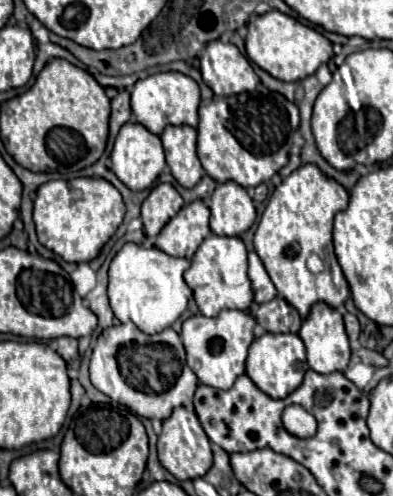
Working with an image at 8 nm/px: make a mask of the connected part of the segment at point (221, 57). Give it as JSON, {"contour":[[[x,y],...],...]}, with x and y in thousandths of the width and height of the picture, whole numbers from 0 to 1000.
{"contour":[[[527,85],[506,125],[511,153],[547,190],[613,190],[649,181],[649,173],[659,169],[659,157],[644,145],[634,121],[588,85]]]}

